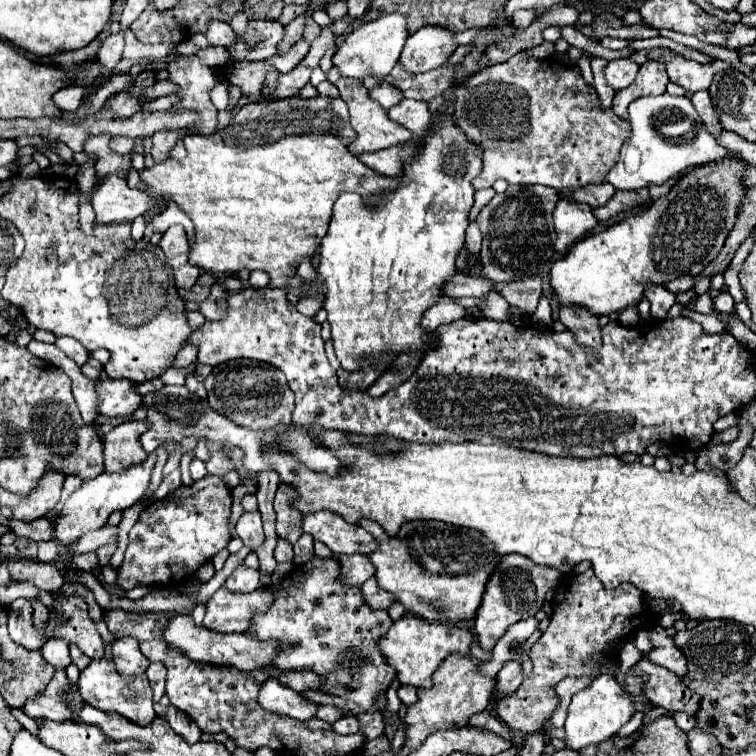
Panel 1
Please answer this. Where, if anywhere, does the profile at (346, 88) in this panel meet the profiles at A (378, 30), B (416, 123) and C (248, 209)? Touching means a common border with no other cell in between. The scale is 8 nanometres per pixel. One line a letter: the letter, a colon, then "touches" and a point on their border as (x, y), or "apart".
A: touches (352, 78)
B: touches (400, 124)
C: touches (350, 125)

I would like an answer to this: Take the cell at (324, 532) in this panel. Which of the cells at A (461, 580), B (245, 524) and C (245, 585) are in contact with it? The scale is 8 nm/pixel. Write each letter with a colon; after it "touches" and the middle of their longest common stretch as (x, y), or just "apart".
A: touches (373, 538)
B: apart
C: apart

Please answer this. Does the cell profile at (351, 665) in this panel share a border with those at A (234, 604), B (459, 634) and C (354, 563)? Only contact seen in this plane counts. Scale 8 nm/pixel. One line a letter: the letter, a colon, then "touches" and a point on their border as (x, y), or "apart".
A: touches (273, 599)
B: touches (385, 655)
C: touches (342, 574)

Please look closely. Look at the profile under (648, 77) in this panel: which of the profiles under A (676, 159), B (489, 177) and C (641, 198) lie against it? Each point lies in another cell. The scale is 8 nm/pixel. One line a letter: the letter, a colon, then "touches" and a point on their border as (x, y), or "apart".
A: touches (640, 98)
B: touches (617, 115)
C: apart

